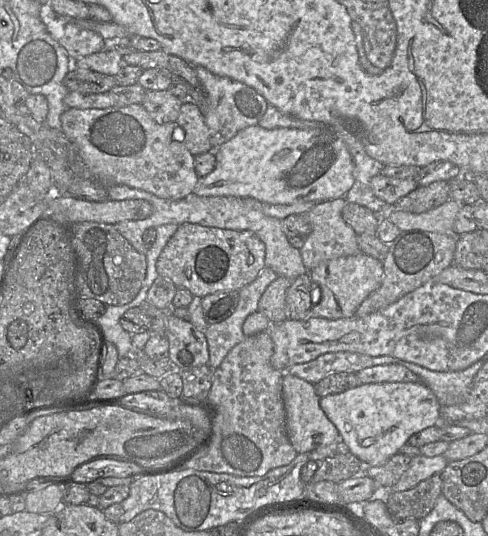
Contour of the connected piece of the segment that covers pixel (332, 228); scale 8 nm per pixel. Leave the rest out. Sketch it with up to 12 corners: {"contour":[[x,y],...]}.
{"contour":[[345,198],[307,212],[311,232],[300,248],[306,273],[360,252],[342,217]]}

